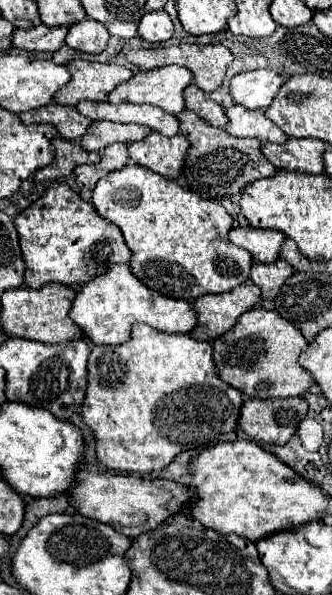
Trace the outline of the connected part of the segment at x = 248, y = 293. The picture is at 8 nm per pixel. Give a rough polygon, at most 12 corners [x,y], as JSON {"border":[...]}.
{"border":[[243,283],[221,295],[203,295],[193,307],[191,335],[213,341],[261,299]]}

